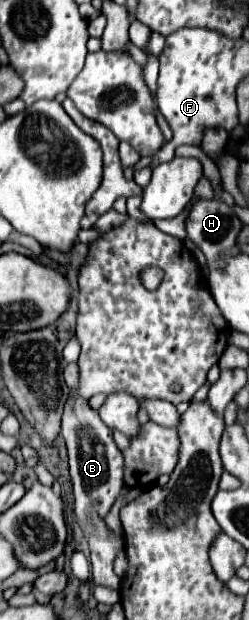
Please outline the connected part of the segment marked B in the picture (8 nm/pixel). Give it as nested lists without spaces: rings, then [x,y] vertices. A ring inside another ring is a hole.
[[[69,363],[63,371],[65,383],[69,389],[67,401],[65,401],[65,411],[61,419],[61,437],[67,443],[69,451],[69,473],[71,473],[71,483],[73,483],[73,495],[75,495],[75,515],[79,525],[85,523],[87,507],[93,501],[97,503],[99,515],[107,515],[113,501],[117,499],[121,487],[123,487],[123,453],[113,441],[113,431],[101,421],[99,413],[89,405],[87,399],[77,395],[77,385],[79,385],[79,367],[77,363]]]

